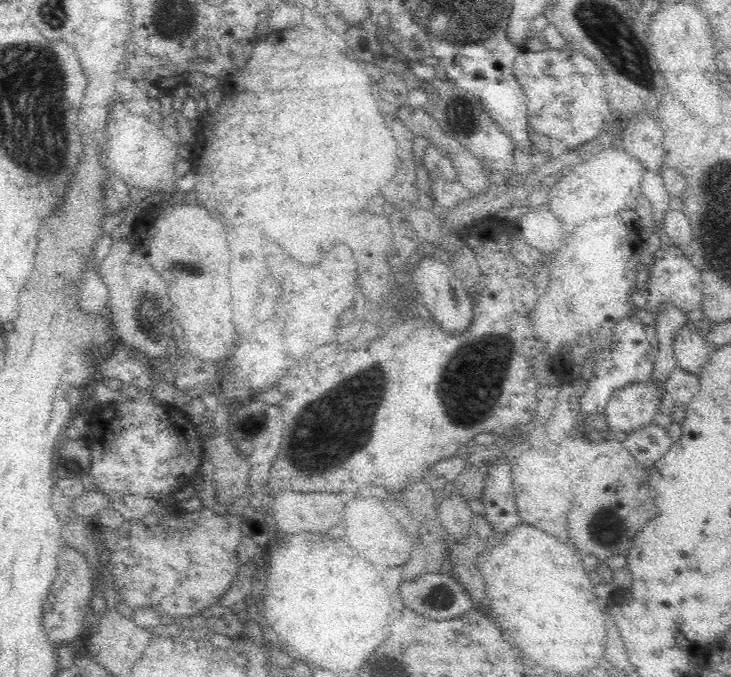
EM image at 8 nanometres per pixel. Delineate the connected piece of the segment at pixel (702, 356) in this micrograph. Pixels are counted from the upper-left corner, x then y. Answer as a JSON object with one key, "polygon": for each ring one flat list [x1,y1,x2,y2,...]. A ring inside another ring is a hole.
{"polygon":[[687,319,686,324,674,336,674,354,677,366,699,376,710,358,712,349,705,339,704,332,696,329,693,323]]}

